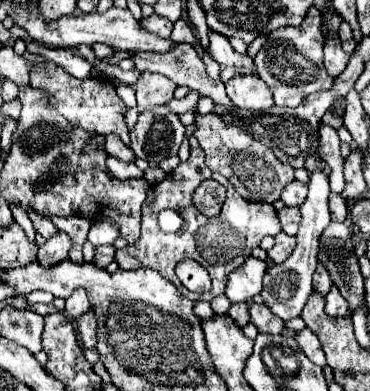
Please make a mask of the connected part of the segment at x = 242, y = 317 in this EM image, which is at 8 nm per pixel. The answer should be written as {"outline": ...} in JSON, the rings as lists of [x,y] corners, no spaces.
{"outline":[[[235,303],[235,305],[231,305],[231,309],[227,311],[227,315],[231,315],[237,321],[237,325],[241,325],[241,327],[245,327],[249,323],[249,307],[247,307],[247,303]]]}

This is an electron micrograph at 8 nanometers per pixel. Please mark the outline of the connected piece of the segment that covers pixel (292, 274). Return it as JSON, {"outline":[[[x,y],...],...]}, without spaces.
{"outline":[[[315,171],[309,179],[309,195],[305,199],[305,203],[301,205],[301,223],[299,223],[299,231],[297,231],[297,247],[291,253],[291,257],[287,261],[283,261],[281,265],[273,265],[267,269],[265,277],[263,277],[263,291],[261,297],[265,299],[265,303],[269,305],[269,309],[289,321],[293,317],[299,317],[309,295],[313,293],[313,285],[311,285],[311,277],[315,273],[317,267],[317,253],[319,253],[319,237],[323,233],[323,229],[331,223],[329,217],[329,207],[327,207],[327,197],[329,197],[329,179],[323,171]]]}

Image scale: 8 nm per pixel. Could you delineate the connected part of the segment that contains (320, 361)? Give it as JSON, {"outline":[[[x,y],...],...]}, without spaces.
{"outline":[[[311,329],[299,331],[299,335],[295,337],[295,341],[299,343],[299,347],[303,349],[303,353],[305,353],[313,363],[317,363],[317,365],[321,365],[321,367],[327,365],[325,353],[323,353],[323,349],[321,349],[321,345],[319,345],[319,339],[311,333]]]}

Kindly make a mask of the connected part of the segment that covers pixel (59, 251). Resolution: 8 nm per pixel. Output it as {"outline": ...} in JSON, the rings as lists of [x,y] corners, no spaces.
{"outline":[[[63,231],[55,233],[53,237],[47,239],[45,245],[39,247],[39,253],[37,253],[39,265],[51,267],[51,265],[55,265],[55,263],[67,259],[71,245],[73,245],[73,241],[71,241],[71,237],[69,237],[67,233],[63,233]]]}

